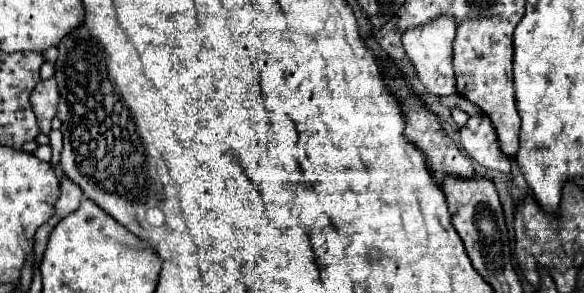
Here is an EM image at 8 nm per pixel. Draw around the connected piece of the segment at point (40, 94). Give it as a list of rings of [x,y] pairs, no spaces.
[[[46,79],[46,81],[40,81],[32,95],[30,95],[30,103],[32,103],[32,111],[38,119],[38,125],[40,125],[40,131],[42,133],[50,133],[50,123],[56,115],[56,109],[58,109],[58,87],[56,87],[56,81],[54,79]]]

